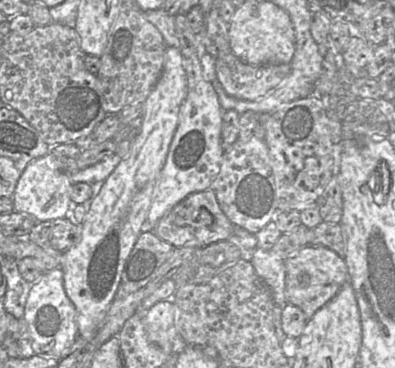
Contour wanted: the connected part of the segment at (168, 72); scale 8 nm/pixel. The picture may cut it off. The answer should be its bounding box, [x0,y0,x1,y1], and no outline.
[61,47,187,338]

